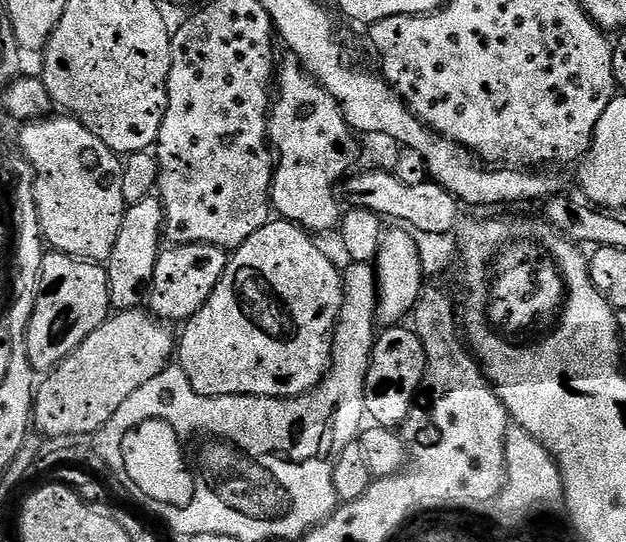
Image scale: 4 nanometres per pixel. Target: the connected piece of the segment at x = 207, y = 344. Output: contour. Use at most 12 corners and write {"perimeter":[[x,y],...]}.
{"perimeter":[[292,222],[229,255],[181,327],[205,398],[298,398],[330,368],[341,273]]}

